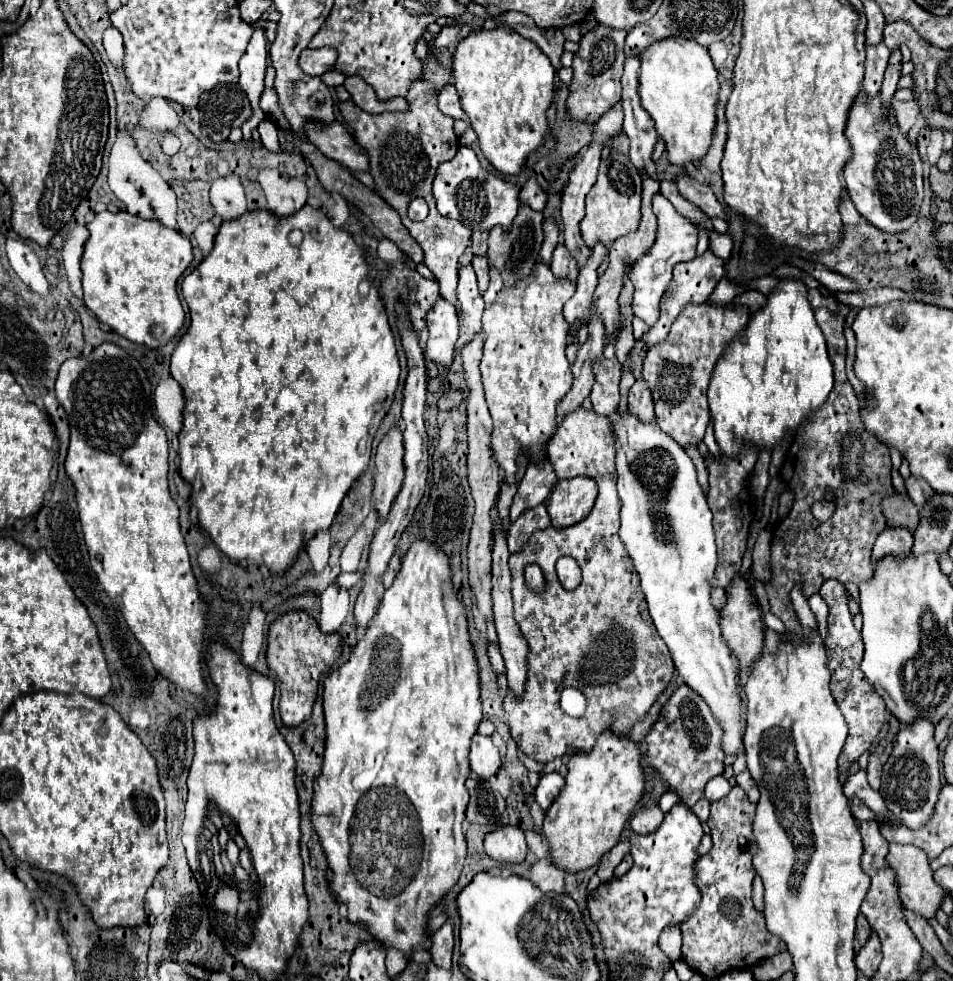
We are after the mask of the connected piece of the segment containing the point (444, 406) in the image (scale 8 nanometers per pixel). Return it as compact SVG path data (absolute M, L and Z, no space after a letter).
M448 391L440 397L438 401L438 409L440 411L450 411L450 409L456 409L462 401L462 391Z

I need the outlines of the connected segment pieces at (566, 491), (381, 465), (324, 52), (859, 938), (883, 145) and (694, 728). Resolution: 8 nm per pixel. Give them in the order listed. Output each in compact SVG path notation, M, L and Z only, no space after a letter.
M590 477L556 481L546 501L546 509L552 517L552 527L562 529L582 521L590 513L596 501L596 493L596 481L592 481Z
M392 427L386 439L378 445L376 455L376 475L374 475L374 509L378 519L384 521L390 513L390 507L402 489L404 481L404 445L402 445L402 431L400 427Z
M332 47L304 49L300 55L300 67L306 75L324 75L326 71L334 69L336 57L338 57L338 53Z
M860 913L858 919L856 919L856 939L854 939L856 951L858 951L862 945L866 945L866 941L870 939L870 933L872 933L872 929L870 929L870 925L868 925L868 921L866 921L866 917L864 917L864 913Z
M862 91L856 97L844 131L852 145L852 157L844 167L844 181L856 209L880 231L906 231L916 223L922 203L922 159L916 145L898 129L896 115L890 105L884 105L880 93L868 97Z
M680 685L662 707L658 723L646 737L648 763L658 771L660 779L670 785L670 789L676 789L676 793L684 797L690 807L704 795L706 783L724 771L722 733L724 731L714 721L706 701L696 691L688 689L688 685Z

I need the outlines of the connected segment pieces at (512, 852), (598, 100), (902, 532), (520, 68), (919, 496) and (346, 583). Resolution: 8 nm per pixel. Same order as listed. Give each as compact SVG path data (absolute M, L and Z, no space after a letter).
M510 825L498 827L496 831L488 833L484 839L484 847L492 859L502 863L522 863L528 853L524 833Z
M596 25L590 33L580 39L580 51L574 55L574 79L568 95L568 111L574 121L596 123L614 103L620 101L620 75L624 65L624 29L608 29L606 25Z
M888 527L880 531L874 549L872 549L872 561L882 559L884 555L904 555L912 549L912 531L906 527Z
M498 25L494 29L472 31L464 41L456 45L452 55L452 75L454 87L460 95L464 113L470 119L472 129L478 135L480 149L484 157L504 175L520 173L528 155L534 153L548 135L548 109L554 99L554 67L534 41L518 35L508 25Z
M910 475L910 477L904 481L904 485L906 485L906 491L908 491L910 499L914 501L914 505L916 505L918 509L922 509L922 505L926 503L926 499L932 497L932 493L934 493L932 487L930 487L924 479L914 477L914 475Z
M364 570L353 573L341 573L336 578L333 585L349 589L363 579L364 573L365 573Z

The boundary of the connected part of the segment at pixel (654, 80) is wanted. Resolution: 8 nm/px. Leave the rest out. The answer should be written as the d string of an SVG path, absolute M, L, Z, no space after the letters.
M684 35L656 41L640 55L640 103L656 123L656 131L666 143L668 161L674 165L684 167L684 163L700 161L708 153L720 89L716 75L708 49Z

